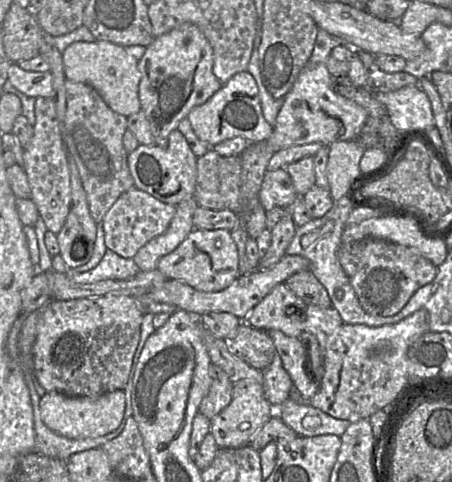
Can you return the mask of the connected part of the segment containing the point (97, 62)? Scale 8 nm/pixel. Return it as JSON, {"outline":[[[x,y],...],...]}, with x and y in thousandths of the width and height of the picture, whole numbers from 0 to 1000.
{"outline":[[[226,83],[175,85],[142,104],[137,124],[144,162],[206,180],[254,234],[283,243],[312,228],[305,201],[310,170],[305,124],[283,114],[274,98]]]}

